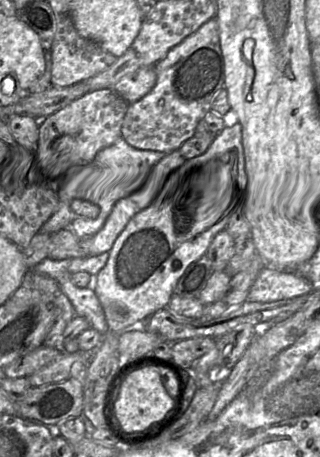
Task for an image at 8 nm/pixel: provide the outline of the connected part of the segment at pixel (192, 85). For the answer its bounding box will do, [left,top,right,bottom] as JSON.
[121,18,224,156]

